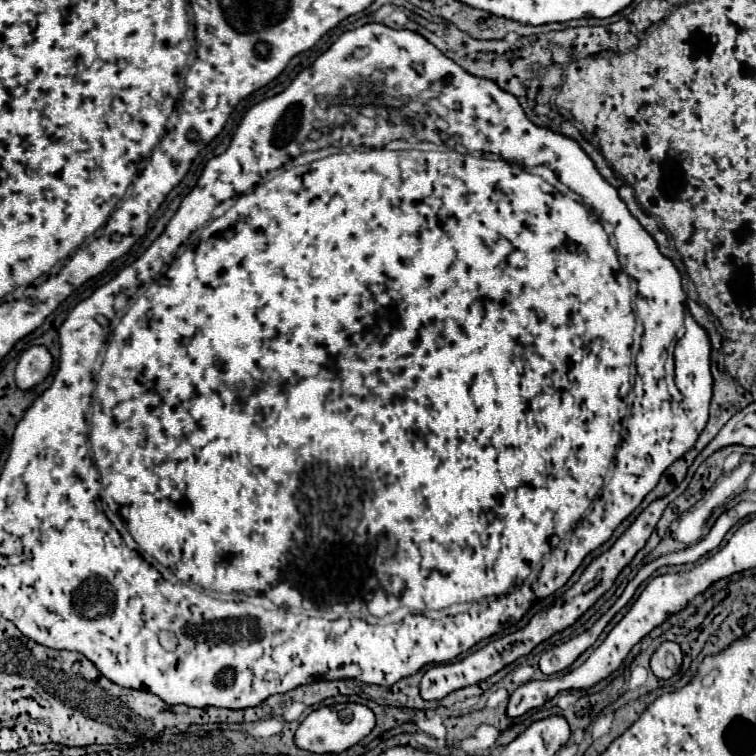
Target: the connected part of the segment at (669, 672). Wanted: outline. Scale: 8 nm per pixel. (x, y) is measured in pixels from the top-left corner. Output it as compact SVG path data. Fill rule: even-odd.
M665 641L651 657L651 671L659 677L659 679L671 679L683 663L683 653L681 647L677 643Z

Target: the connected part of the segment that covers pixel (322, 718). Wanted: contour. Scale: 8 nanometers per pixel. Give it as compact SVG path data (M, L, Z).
M337 703L309 713L295 733L295 745L309 753L343 753L353 745L357 745L363 737L367 737L373 727L375 727L375 715L367 705Z

